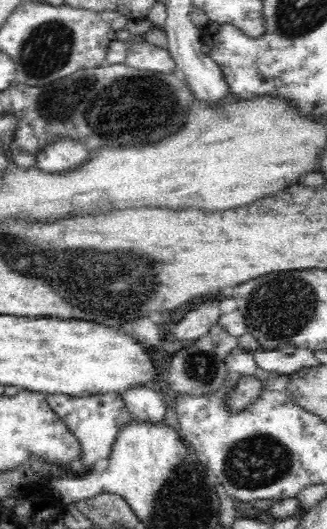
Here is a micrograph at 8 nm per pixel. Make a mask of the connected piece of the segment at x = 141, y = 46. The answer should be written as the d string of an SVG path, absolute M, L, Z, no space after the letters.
M147 41L135 43L135 47L129 53L128 61L125 64L165 74L176 73L177 70L177 61L168 48L159 47Z

